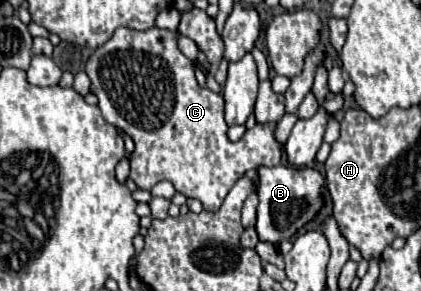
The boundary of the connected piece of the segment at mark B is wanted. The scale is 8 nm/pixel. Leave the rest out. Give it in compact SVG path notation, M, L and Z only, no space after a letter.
M286 165L278 167L258 167L260 183L258 188L259 203L257 207L256 229L262 241L270 241L274 245L294 239L296 231L304 227L322 207L322 185L324 177L316 169L294 169Z

